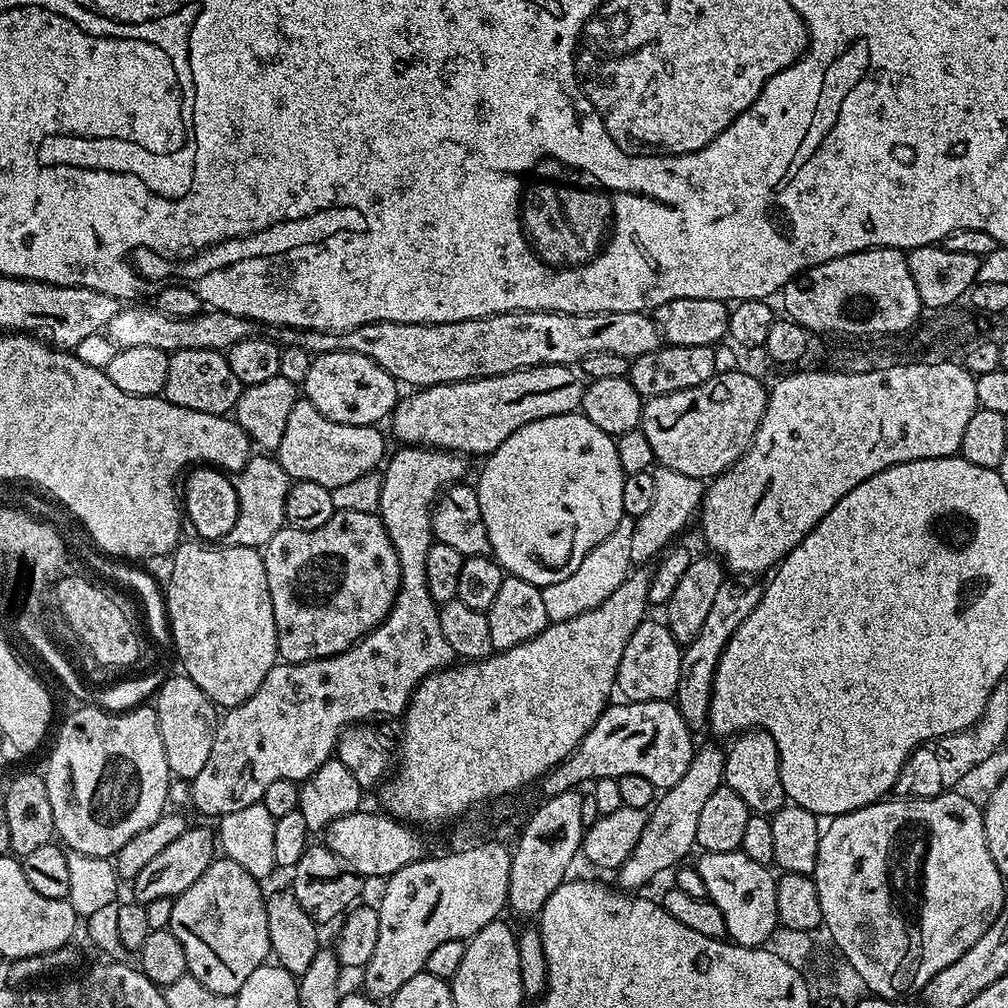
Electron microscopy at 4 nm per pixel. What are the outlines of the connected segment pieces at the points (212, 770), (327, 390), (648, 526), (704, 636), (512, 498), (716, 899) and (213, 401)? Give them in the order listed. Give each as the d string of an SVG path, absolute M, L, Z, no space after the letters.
M400 446L397 447L397 449L397 452L394 453L393 456L391 453L391 455L387 457L386 463L382 468L381 504L378 511L381 522L383 522L386 526L386 530L390 534L390 542L398 554L398 562L400 563L400 590L396 594L396 601L392 603L392 609L388 611L388 617L372 632L369 632L364 639L357 640L352 647L347 648L345 652L339 652L337 656L327 656L321 660L308 660L305 664L277 662L266 674L266 678L262 678L262 686L258 686L258 690L253 696L246 698L246 702L242 702L237 708L227 709L227 711L219 717L216 733L214 734L214 746L210 746L210 758L206 758L206 766L202 766L202 774L198 774L190 782L190 788L192 788L192 804L202 815L221 818L230 814L232 811L242 810L243 807L258 803L262 798L262 794L266 794L266 786L271 786L273 782L278 782L278 778L286 778L287 780L297 782L307 780L314 770L318 770L318 766L322 766L328 760L333 759L336 743L338 742L340 733L343 732L344 729L351 728L353 724L375 721L377 719L375 716L403 717L404 711L407 710L408 703L412 697L412 691L415 690L430 673L438 672L441 668L447 668L453 663L454 653L452 647L450 646L450 642L446 642L446 638L442 635L439 607L434 602L434 598L430 598L430 590L426 582L426 556L430 554L430 546L434 543L432 517L434 515L436 502L440 498L440 493L443 492L445 488L465 479L463 464L465 461L455 452L446 452L438 448Z
M322 352L312 356L310 374L306 374L302 385L302 396L303 399L309 400L323 416L334 422L353 424L354 426L363 424L376 426L381 423L379 420L387 421L391 417L392 409L396 407L398 399L396 388L398 389L398 381L389 372L382 370L382 366L378 366L378 362L374 362L362 354Z
M656 466L651 469L651 474L654 478L654 502L646 514L635 517L637 531L630 542L630 558L636 566L644 566L652 555L655 557L665 547L663 544L671 536L678 535L687 526L688 519L699 513L706 491L705 481L690 478L690 474L678 474L678 470Z
M729 575L718 586L718 594L714 594L714 602L710 605L710 611L706 614L702 630L680 653L680 673L678 674L678 690L674 697L676 708L682 714L682 718L688 723L689 728L699 730L708 724L708 711L712 701L712 683L718 662L722 658L722 650L734 638L734 630L750 618L754 606L764 593L764 584L756 576Z
M579 410L538 418L538 422L514 430L483 464L480 481L475 481L474 487L482 509L482 522L486 522L491 555L505 573L535 584L539 589L570 578L570 574L582 566L582 558L606 539L625 515L622 510L625 475L618 462L616 441L598 430Z
M739 850L735 852L704 852L700 861L695 861L694 867L698 874L702 874L702 882L706 882L707 897L722 910L726 918L727 939L734 944L741 944L747 948L764 946L767 939L778 927L778 902L776 901L777 877L772 876L773 869L767 864L754 862L754 858L746 858L746 854Z
M178 350L168 357L166 370L166 386L162 393L164 399L174 402L178 406L186 406L186 410L198 410L202 414L223 416L231 413L236 407L242 391L238 378L234 378L234 370L230 370L227 355L214 350Z

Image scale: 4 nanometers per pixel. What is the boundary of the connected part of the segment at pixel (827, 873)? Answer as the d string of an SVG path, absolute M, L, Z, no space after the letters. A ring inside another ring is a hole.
M945 790L938 796L931 796L925 800L915 798L885 798L877 800L875 804L867 804L853 812L841 816L833 816L827 821L826 827L821 831L818 842L818 862L814 879L818 890L818 902L822 902L822 924L832 935L836 948L841 952L843 959L858 972L865 982L867 991L883 1000L904 1000L911 992L923 993L924 987L950 962L954 962L982 934L996 921L1002 906L1006 902L1004 896L1005 876L1000 873L994 858L990 858L990 850L986 844L986 830L984 829L984 814L981 805L975 804L968 796L959 796L959 791Z

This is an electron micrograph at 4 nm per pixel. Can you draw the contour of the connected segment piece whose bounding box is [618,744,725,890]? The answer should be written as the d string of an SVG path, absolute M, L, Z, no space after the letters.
M708 744L705 748L697 747L692 754L690 767L686 774L674 786L663 789L658 799L647 813L645 829L638 838L634 850L618 869L619 887L624 890L640 890L643 884L648 884L659 872L675 869L680 860L696 844L698 834L698 814L702 814L702 806L714 790L724 784L724 754L725 749L716 744Z

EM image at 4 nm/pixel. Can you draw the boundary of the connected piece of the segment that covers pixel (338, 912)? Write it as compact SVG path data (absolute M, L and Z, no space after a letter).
M320 842L309 843L302 858L298 858L295 868L291 869L290 876L290 891L296 895L298 902L302 902L302 910L306 910L306 914L310 914L310 918L320 926L331 920L339 921L361 899L359 896L363 894L366 884L365 877L358 875L350 862L338 858L338 854Z

